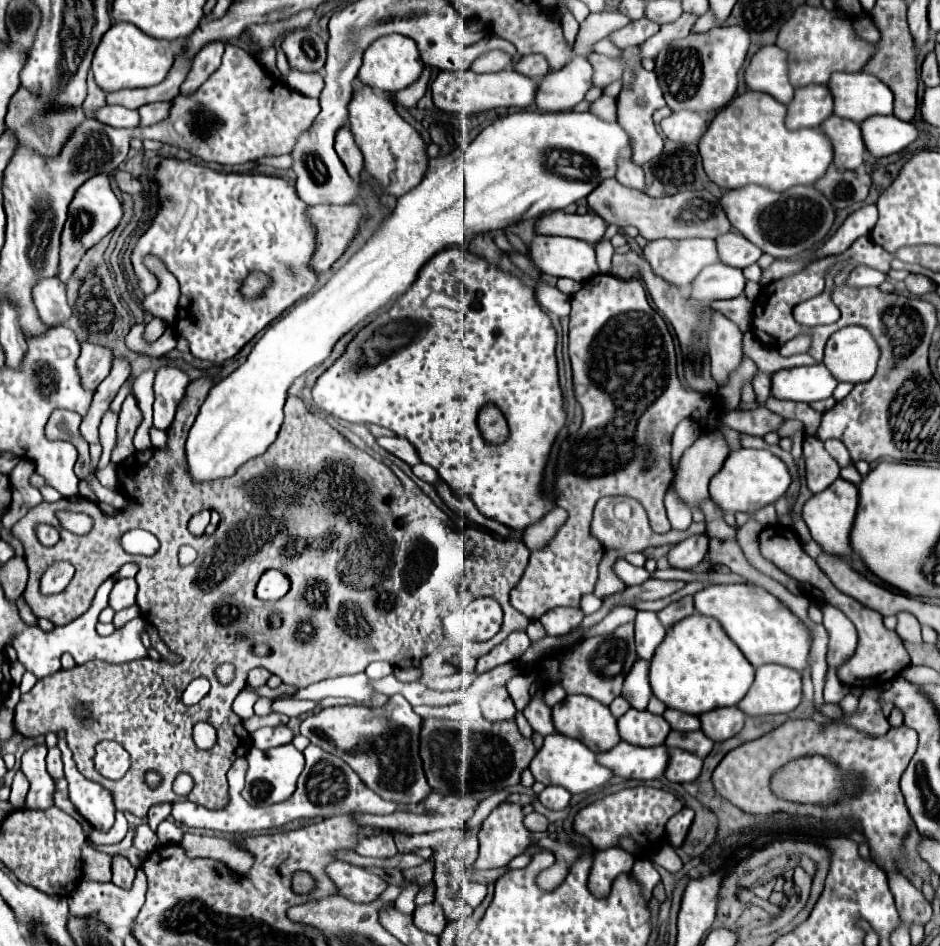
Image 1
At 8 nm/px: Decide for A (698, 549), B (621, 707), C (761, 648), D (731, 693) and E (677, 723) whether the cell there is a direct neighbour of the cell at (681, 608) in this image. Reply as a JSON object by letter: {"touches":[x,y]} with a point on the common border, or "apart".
{"A":"apart","B":"apart","C":{"touches":[693,604]},"D":{"touches":[680,620]},"E":"apart"}

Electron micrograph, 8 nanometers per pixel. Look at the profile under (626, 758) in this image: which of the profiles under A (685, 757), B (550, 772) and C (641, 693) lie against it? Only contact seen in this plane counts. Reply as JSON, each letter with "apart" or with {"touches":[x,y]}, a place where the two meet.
{"A":{"touches":[668,762]},"B":{"touches":[605,766]},"C":"apart"}

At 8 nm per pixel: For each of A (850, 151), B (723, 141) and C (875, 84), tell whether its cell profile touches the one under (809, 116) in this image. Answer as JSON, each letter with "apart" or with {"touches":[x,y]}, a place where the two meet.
{"A":{"touches":[825,120]},"B":{"touches":[798,128]},"C":{"touches":[833,97]}}

